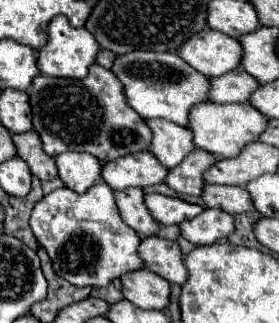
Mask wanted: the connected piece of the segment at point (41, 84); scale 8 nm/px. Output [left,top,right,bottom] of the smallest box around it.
[27,64,151,162]

